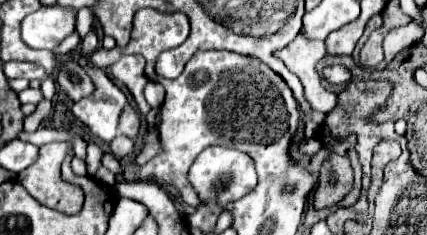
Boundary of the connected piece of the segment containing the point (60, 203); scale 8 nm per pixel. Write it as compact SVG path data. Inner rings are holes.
M52 142L40 146L38 158L28 170L18 174L18 182L42 204L68 215L82 208L82 199L69 185L62 185L61 166L70 146L66 142ZM64 191L72 191L65 195Z

